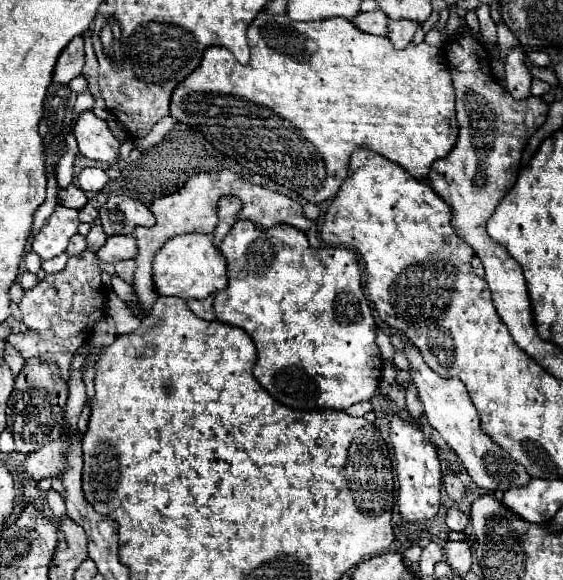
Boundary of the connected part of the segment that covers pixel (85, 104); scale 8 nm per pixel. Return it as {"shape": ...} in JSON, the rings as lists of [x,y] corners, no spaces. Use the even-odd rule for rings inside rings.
{"shape":[[[86,88],[84,92],[78,94],[76,108],[74,108],[74,118],[76,118],[80,112],[84,112],[84,110],[92,110],[94,104],[96,104],[96,98],[94,98],[94,94],[90,92],[90,88]]]}

